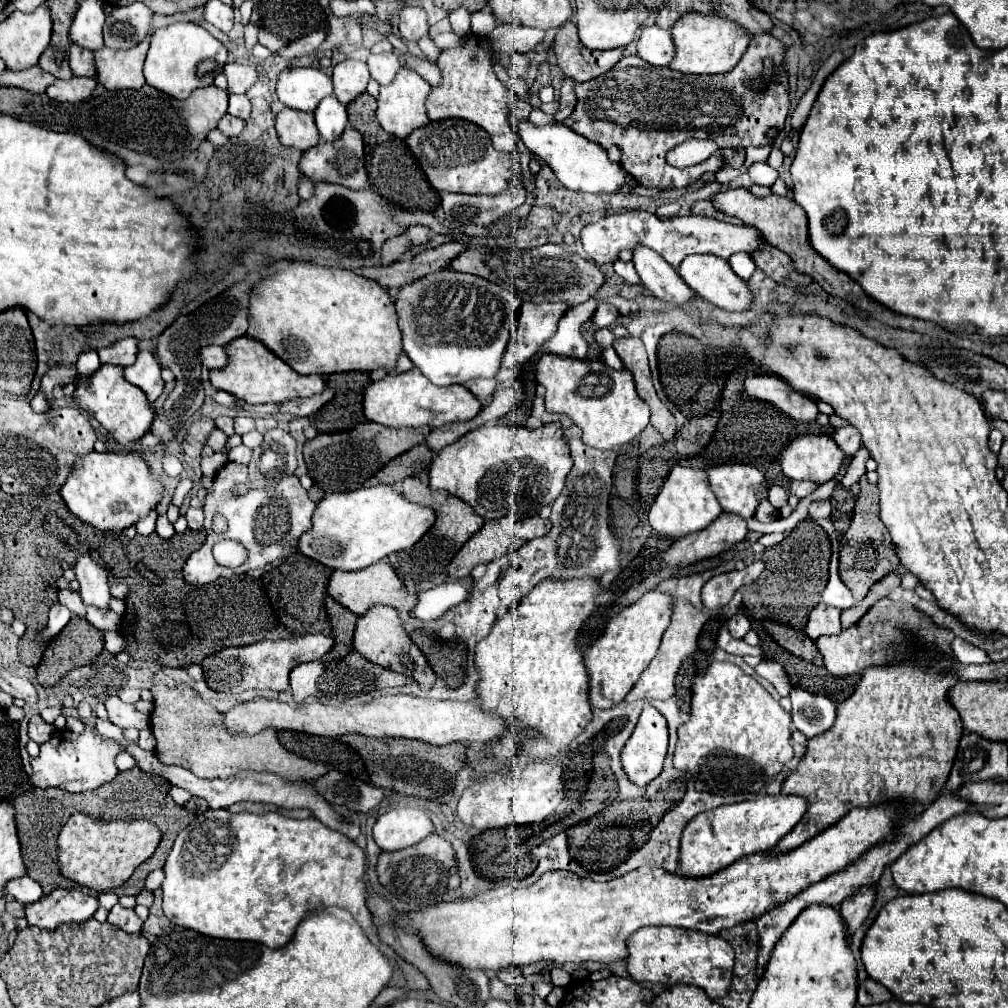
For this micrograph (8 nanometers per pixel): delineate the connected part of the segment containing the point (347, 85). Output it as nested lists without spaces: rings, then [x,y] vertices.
[[[348,58],[334,66],[332,82],[334,82],[334,96],[346,106],[356,96],[366,92],[366,84],[370,80],[370,72],[366,62]]]

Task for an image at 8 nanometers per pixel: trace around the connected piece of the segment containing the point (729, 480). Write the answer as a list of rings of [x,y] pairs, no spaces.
[[[722,464],[708,470],[712,492],[724,512],[734,512],[742,518],[752,518],[760,500],[768,498],[770,484],[764,474],[746,464]]]

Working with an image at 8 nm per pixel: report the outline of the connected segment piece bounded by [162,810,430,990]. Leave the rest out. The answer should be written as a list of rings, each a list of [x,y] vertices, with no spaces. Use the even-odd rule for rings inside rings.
[[[208,810],[196,816],[176,838],[172,852],[166,860],[166,878],[162,882],[162,910],[164,914],[178,926],[192,928],[200,934],[226,938],[226,940],[250,940],[266,944],[274,950],[284,948],[296,926],[306,918],[306,910],[322,910],[330,906],[346,908],[354,920],[362,926],[370,942],[380,948],[382,954],[390,962],[396,962],[404,972],[408,982],[408,990],[428,990],[426,978],[408,962],[404,962],[390,946],[382,944],[376,936],[376,928],[372,924],[372,912],[366,904],[368,886],[364,882],[366,876],[366,854],[356,842],[326,828],[320,820],[292,820],[278,812],[268,814],[232,814],[228,810]]]

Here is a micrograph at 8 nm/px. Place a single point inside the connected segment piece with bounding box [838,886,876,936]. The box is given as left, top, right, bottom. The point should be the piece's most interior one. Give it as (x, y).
(853, 910)

